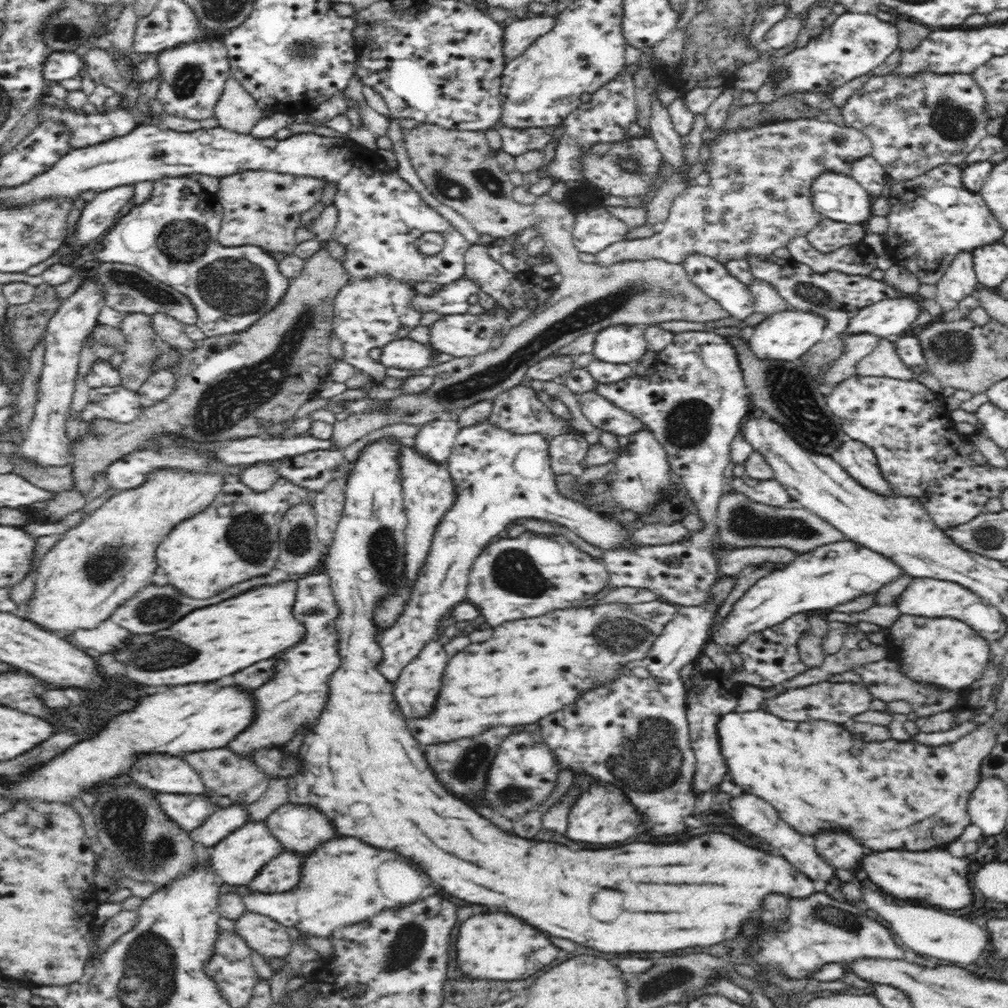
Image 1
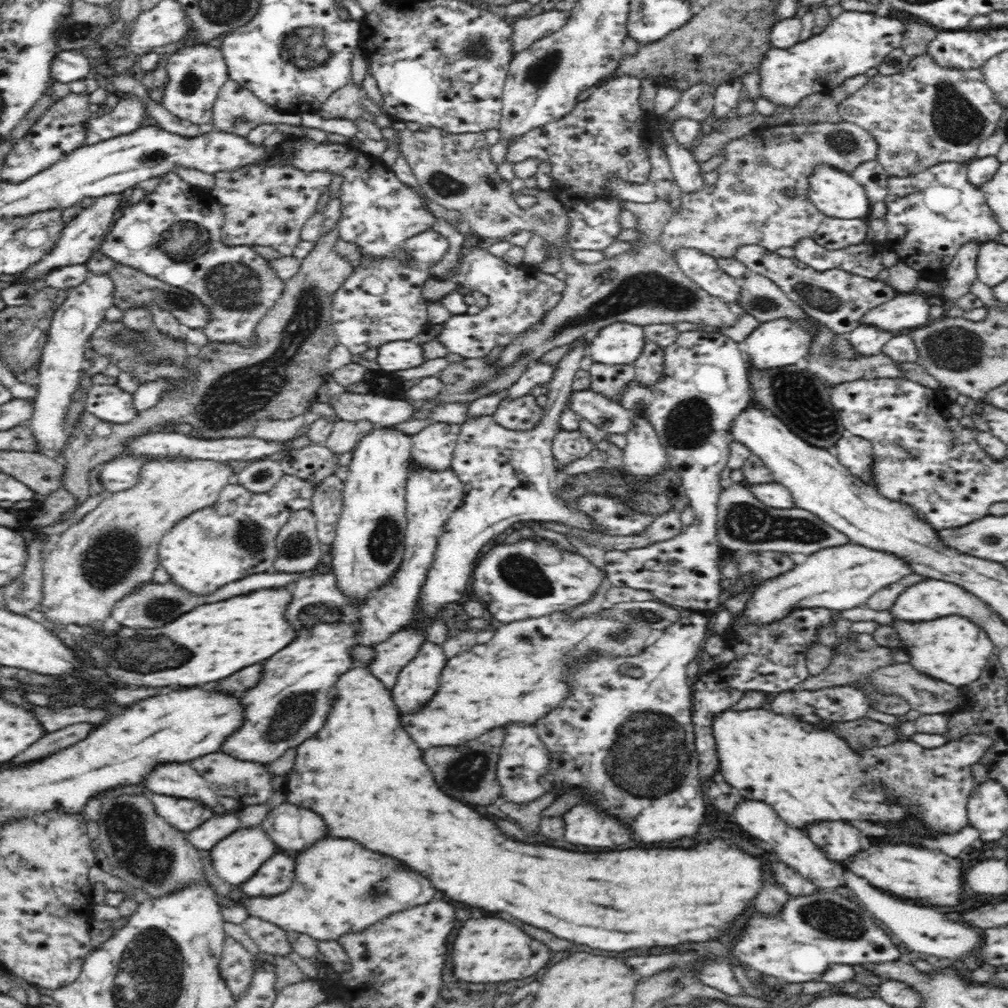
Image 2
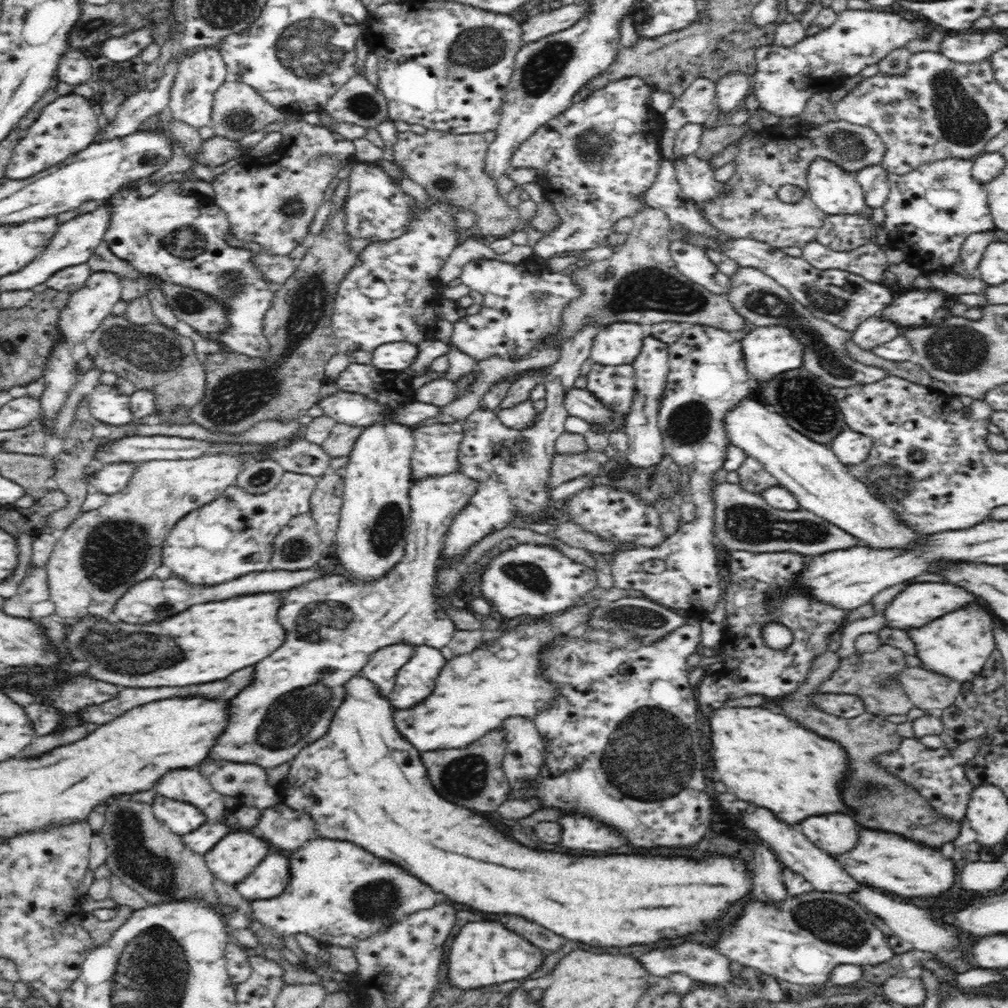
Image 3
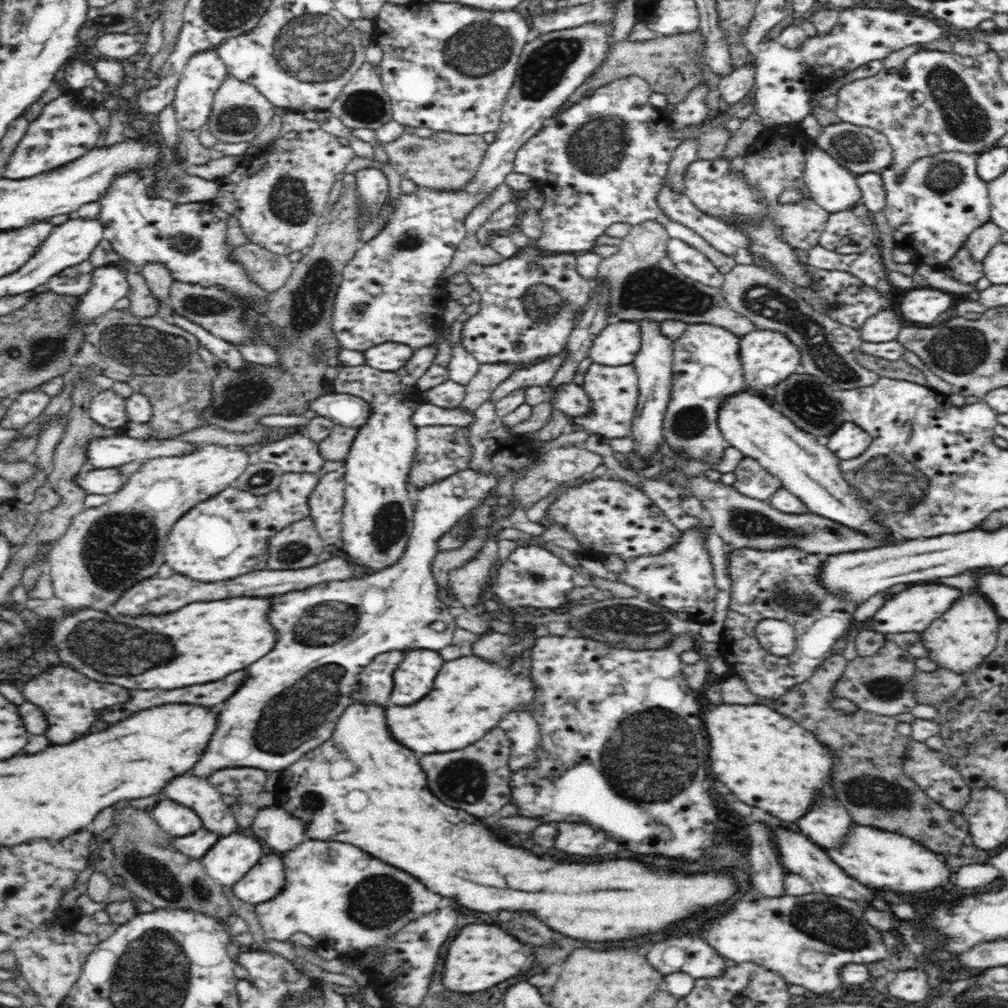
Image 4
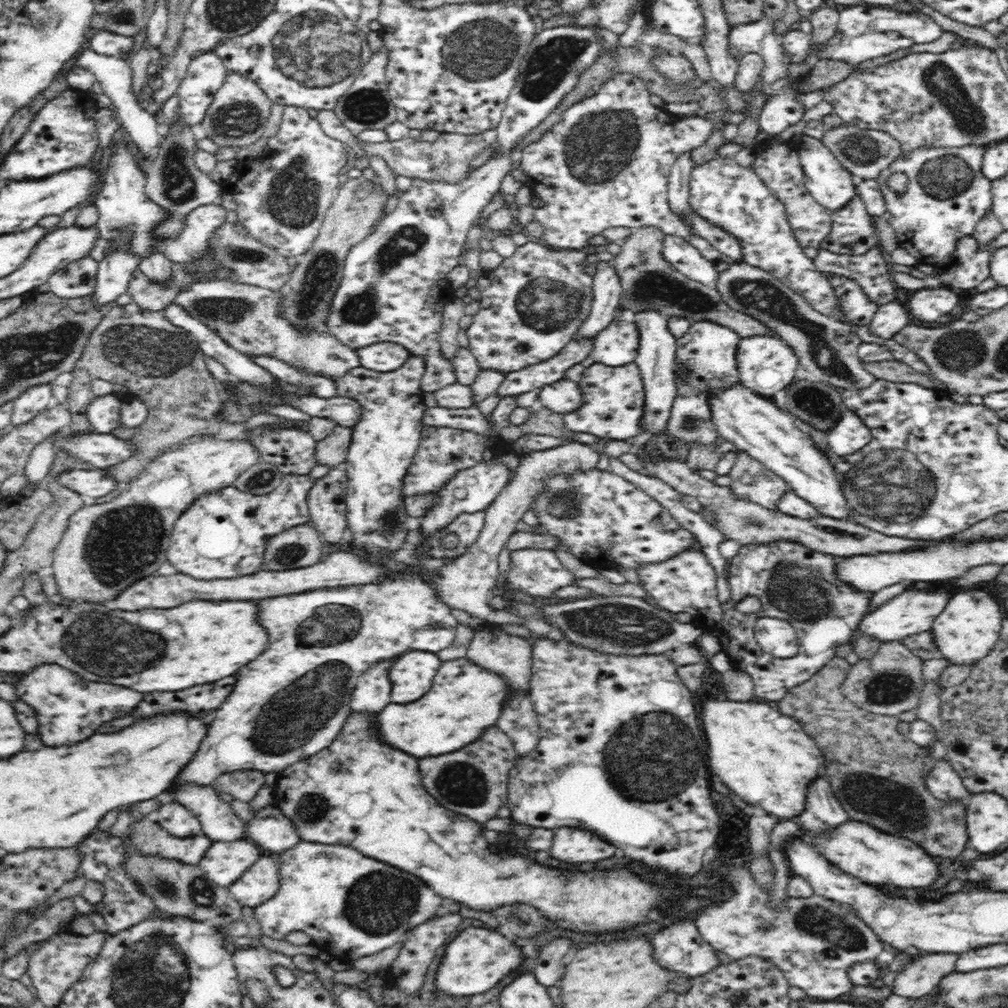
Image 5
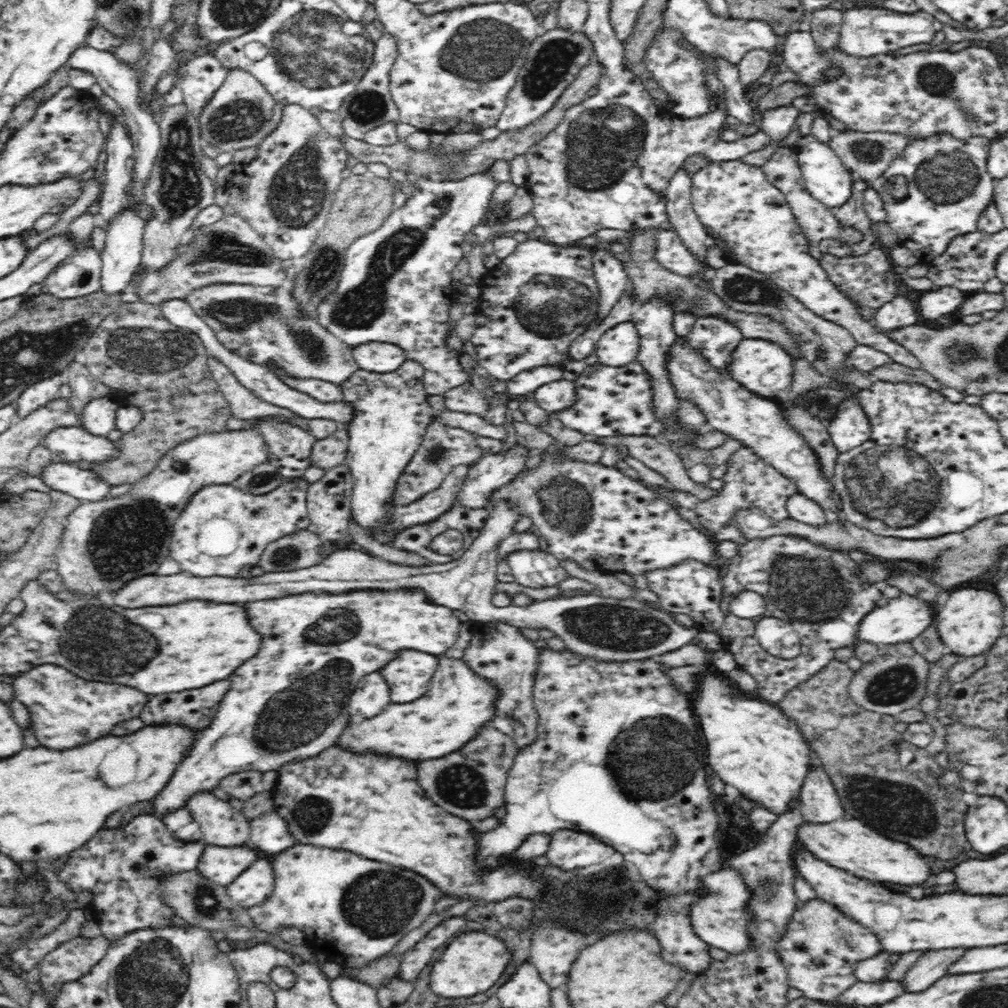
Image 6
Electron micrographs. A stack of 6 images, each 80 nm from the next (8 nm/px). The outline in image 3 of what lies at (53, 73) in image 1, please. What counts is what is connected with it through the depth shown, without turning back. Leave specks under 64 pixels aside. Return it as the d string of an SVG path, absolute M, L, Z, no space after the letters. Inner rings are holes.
M66 52L60 57L57 66L57 77L68 84L82 84L98 76L97 69L90 65L90 59L82 52Z

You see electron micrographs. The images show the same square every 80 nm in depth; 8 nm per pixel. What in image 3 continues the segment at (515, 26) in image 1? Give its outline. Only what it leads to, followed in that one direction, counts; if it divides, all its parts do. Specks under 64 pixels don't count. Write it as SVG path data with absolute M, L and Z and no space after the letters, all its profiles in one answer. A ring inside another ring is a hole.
M584 2L562 6L558 10L542 12L532 18L522 17L522 46L537 42L552 34L568 30L576 21L580 21L592 12L592 7Z

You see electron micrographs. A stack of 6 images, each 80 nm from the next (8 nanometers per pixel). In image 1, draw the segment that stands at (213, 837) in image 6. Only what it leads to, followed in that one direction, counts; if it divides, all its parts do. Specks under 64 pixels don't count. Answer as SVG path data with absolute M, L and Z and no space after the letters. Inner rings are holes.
M140 754L134 758L130 776L158 793L206 795L206 786L193 766L170 754Z

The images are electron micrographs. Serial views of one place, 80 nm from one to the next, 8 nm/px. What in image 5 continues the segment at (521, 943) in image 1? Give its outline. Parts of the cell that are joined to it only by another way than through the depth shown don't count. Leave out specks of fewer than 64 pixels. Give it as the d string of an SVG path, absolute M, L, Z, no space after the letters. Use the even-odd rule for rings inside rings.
M466 928L460 932L446 948L446 954L442 958L442 964L436 974L436 986L438 992L448 992L454 996L474 996L490 990L496 986L504 976L508 976L512 970L520 968L524 962L522 950L504 938L498 932L486 930L486 928Z

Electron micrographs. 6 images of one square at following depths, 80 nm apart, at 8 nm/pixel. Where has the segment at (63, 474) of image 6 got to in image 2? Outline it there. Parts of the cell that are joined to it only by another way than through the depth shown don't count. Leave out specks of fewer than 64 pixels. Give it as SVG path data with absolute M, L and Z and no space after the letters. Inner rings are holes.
M124 455L104 464L100 481L104 486L105 494L109 495L134 487L139 482L141 469L152 460L152 458Z

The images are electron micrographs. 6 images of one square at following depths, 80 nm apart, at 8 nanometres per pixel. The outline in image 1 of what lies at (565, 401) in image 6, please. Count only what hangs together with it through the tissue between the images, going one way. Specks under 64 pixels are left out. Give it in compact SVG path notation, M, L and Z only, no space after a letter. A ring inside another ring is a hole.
M595 390L578 394L577 400L584 416L602 431L630 437L636 431L648 429L639 418L614 406Z

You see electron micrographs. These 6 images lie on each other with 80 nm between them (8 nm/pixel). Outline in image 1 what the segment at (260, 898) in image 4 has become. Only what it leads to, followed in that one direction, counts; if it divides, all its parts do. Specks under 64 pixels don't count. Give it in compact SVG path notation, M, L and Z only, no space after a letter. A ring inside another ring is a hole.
M282 852L280 856L266 862L260 874L247 886L252 893L284 893L300 882L300 876L302 858L292 852Z

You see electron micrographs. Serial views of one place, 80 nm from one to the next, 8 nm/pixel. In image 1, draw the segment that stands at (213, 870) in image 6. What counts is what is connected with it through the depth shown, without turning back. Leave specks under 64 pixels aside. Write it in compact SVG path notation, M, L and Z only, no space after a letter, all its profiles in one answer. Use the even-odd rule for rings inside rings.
M250 821L246 826L231 832L230 836L226 836L224 840L217 842L211 848L210 868L216 871L226 884L248 885L258 876L262 866L270 862L274 856L278 856L280 852L284 852L284 847L272 836L272 832L266 826L266 821Z

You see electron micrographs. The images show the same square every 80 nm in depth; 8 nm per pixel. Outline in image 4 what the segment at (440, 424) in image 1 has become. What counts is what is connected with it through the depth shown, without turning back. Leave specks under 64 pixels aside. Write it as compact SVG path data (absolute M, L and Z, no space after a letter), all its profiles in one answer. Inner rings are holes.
M450 425L418 427L417 444L408 480L414 488L422 489L424 486L432 486L470 466L472 447L469 441L469 427Z

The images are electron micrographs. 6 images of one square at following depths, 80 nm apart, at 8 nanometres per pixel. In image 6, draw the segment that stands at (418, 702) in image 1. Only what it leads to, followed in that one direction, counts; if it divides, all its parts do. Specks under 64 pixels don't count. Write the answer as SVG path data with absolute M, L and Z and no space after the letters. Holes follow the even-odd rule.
M401 650L394 662L388 662L380 672L390 686L392 702L414 702L430 688L432 674L438 668L438 658L418 652Z

